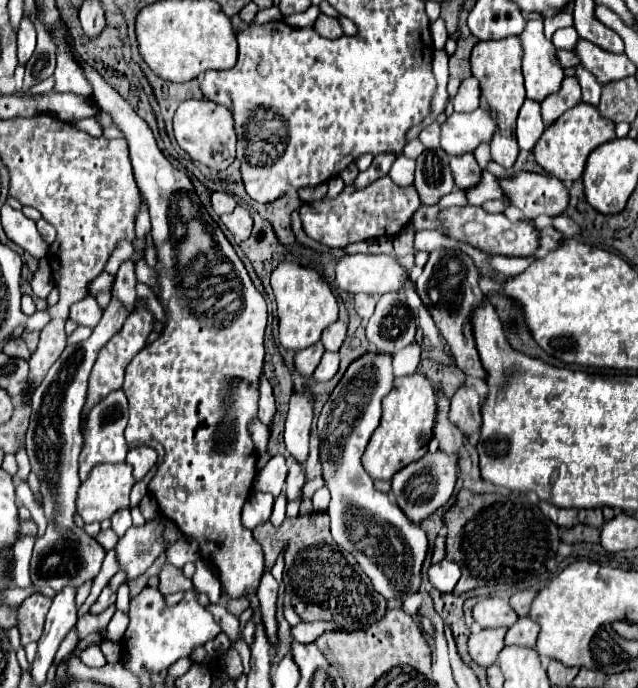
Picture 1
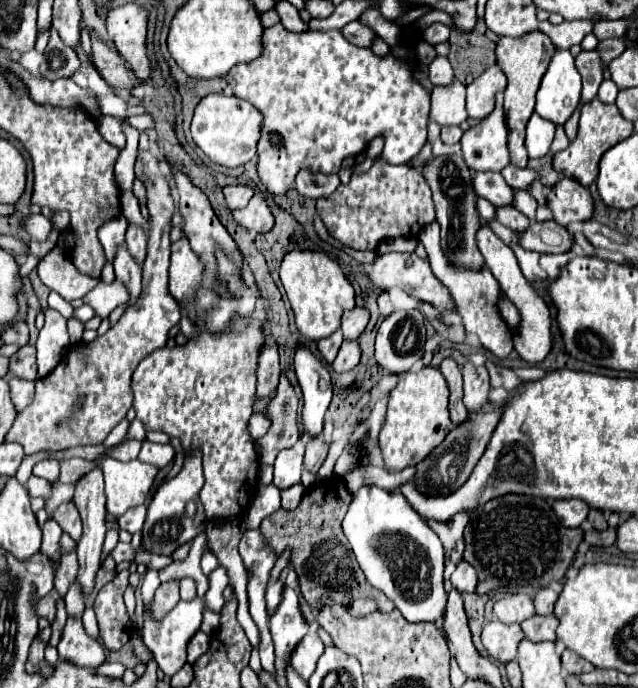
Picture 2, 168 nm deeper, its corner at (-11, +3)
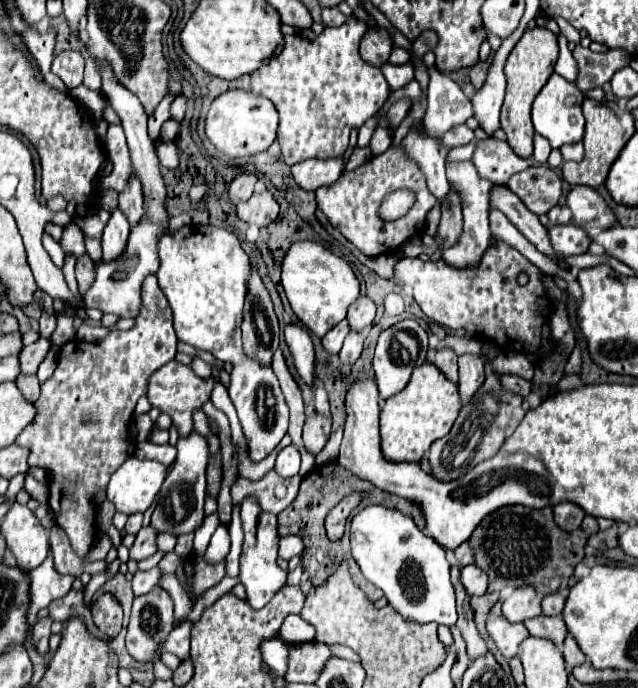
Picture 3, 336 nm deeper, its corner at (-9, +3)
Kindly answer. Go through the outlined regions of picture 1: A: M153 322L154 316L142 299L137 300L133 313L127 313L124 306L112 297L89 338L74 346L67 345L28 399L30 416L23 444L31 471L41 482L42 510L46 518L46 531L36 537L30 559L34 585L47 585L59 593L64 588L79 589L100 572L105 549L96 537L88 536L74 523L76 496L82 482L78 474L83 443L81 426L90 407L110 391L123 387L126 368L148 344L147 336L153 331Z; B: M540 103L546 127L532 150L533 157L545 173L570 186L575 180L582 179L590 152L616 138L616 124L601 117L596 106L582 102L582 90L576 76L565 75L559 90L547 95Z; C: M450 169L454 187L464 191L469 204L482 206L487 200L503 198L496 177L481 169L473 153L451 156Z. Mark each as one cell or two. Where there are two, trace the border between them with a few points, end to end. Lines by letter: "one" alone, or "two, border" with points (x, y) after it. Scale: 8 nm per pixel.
A: two, border (128, 313), (118, 331), (100, 350), (92, 366), (81, 411), (82, 419)
B: two, border (581, 102), (579, 101), (546, 125)
C: two, border (482, 169), (478, 181), (464, 191)

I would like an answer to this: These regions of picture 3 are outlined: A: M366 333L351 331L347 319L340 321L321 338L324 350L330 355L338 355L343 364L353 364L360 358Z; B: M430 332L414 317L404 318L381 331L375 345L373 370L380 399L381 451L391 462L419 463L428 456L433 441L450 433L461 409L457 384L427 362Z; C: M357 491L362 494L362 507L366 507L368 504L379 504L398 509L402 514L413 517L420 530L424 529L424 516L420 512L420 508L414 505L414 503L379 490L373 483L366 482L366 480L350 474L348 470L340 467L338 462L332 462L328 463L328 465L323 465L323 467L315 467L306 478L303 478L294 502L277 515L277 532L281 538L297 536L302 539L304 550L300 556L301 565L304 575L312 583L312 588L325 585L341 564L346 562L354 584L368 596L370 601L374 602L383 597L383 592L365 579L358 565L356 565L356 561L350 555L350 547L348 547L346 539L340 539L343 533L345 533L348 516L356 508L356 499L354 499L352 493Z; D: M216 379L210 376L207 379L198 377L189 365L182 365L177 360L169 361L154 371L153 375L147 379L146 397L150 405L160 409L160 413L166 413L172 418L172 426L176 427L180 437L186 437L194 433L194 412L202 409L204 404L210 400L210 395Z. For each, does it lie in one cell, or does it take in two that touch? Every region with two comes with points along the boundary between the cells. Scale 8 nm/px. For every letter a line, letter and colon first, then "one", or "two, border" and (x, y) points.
A: two, border (350, 330), (344, 337), (338, 354)
B: two, border (426, 362), (419, 364), (411, 372), (409, 381), (400, 391), (382, 401)
C: two, border (351, 495), (346, 496), (324, 519), (324, 528), (327, 536), (331, 539), (339, 539)
D: one

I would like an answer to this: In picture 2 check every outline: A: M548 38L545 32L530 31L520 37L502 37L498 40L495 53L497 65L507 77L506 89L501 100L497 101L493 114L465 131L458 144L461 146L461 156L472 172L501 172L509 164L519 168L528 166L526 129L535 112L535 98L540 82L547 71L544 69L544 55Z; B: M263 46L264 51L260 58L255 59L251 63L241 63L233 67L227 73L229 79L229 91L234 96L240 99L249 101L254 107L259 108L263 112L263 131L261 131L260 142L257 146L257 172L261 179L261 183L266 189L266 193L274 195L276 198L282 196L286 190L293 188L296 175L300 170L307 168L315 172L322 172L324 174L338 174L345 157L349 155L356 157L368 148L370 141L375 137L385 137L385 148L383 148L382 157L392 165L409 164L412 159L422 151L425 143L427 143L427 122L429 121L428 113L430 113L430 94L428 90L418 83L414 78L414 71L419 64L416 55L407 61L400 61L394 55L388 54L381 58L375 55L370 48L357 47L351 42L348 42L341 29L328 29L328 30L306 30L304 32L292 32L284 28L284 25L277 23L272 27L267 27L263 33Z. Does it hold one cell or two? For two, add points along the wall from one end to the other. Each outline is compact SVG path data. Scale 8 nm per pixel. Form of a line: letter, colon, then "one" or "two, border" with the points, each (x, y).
A: two, border (501, 99), (506, 127), (506, 144), (511, 163)
B: one

